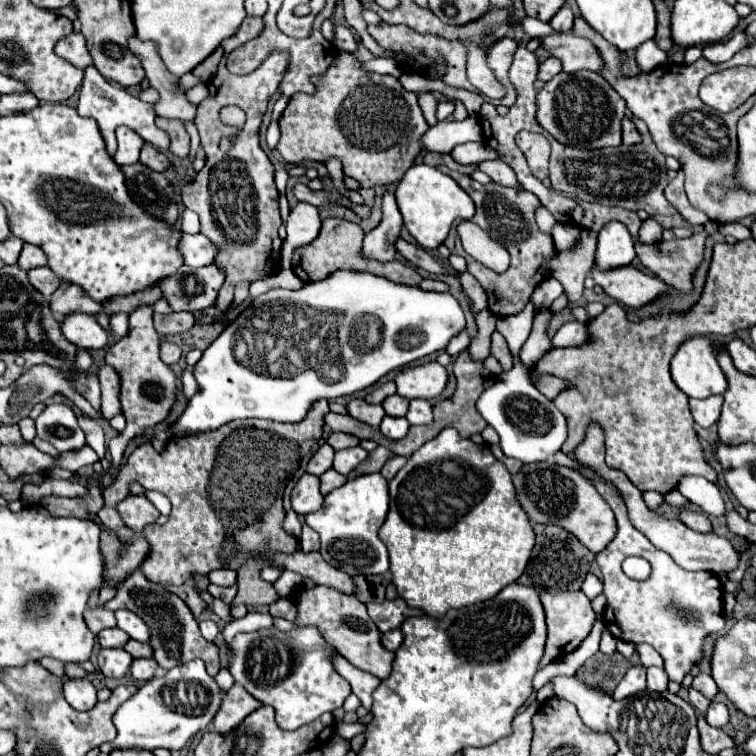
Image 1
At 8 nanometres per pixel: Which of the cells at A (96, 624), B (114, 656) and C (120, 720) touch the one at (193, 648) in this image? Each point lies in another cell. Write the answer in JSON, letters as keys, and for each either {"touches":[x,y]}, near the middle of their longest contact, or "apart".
{"A":{"touches":[107,609]},"B":"apart","C":{"touches":[188,662]}}

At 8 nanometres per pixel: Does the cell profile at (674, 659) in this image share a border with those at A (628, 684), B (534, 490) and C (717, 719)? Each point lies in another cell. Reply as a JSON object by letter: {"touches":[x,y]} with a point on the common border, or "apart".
{"A":"apart","B":{"touches":[615,524]},"C":"apart"}

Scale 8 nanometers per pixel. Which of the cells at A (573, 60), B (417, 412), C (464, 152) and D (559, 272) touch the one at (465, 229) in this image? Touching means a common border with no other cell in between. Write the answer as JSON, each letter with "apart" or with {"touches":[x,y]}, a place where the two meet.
{"A":"apart","B":"apart","C":"apart","D":"apart"}

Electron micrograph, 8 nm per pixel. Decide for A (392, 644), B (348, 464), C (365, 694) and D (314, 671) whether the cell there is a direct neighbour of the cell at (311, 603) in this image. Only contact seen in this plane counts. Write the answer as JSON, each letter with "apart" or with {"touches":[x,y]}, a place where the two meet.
{"A":{"touches":[383,645]},"B":"apart","C":{"touches":[356,666]},"D":{"touches":[320,633]}}

